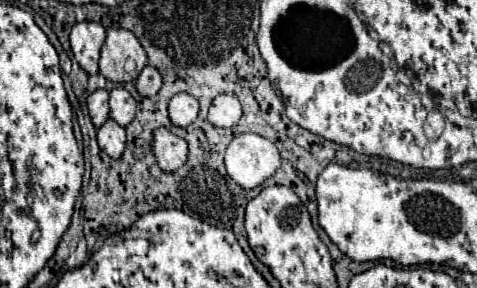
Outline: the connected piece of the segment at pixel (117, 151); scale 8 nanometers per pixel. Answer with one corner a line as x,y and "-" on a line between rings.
106,120
98,128
98,146
112,158
120,158
126,146
126,132
122,126
118,126
114,120

